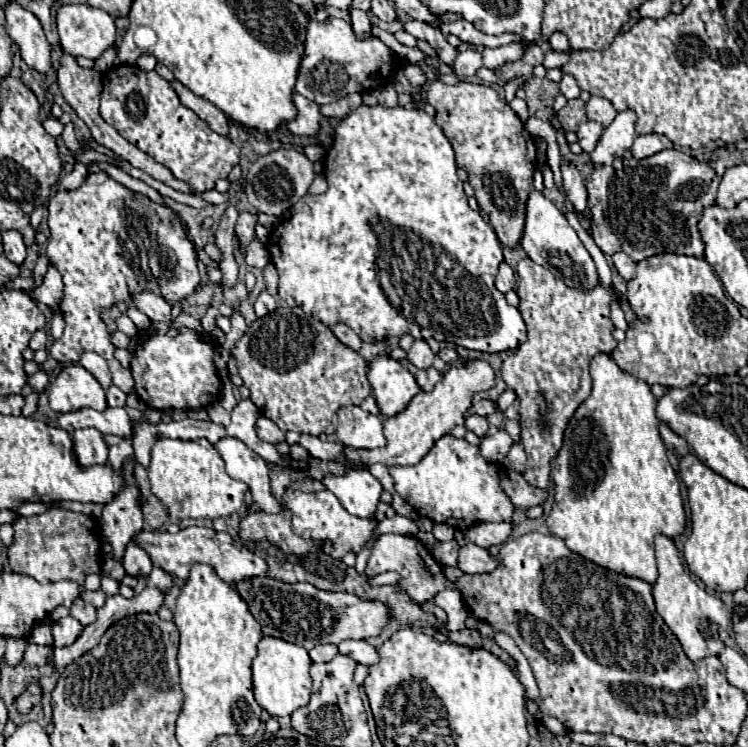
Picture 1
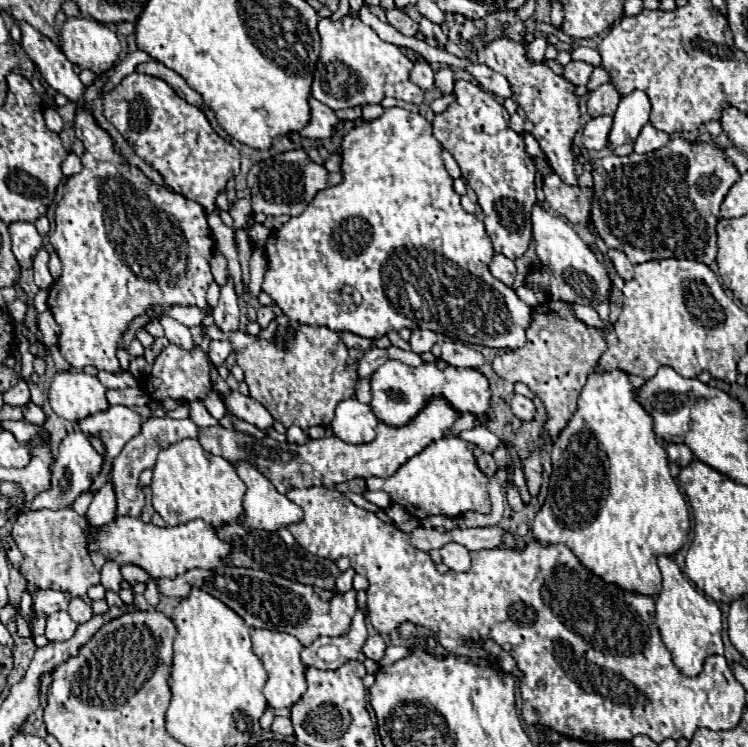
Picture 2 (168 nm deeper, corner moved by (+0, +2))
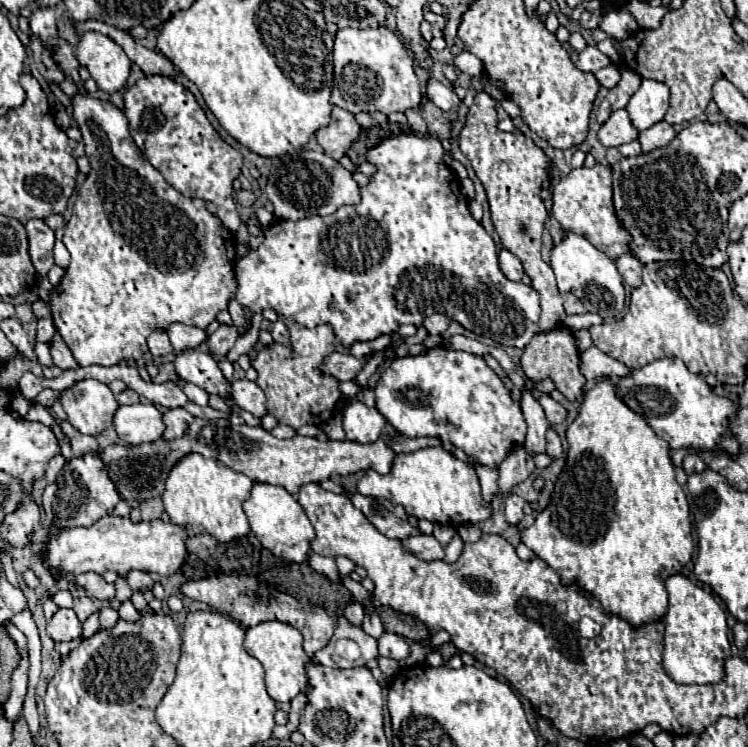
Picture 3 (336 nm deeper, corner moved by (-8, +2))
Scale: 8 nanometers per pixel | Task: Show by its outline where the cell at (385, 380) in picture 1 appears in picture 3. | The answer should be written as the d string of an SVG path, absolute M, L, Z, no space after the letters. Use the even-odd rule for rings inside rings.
M438 346L422 356L396 358L390 364L390 368L384 370L382 378L374 388L374 394L376 394L376 408L398 434L406 438L436 436L444 442L452 442L456 448L462 448L466 454L474 456L476 462L486 466L498 466L512 450L512 446L524 442L526 422L522 418L520 406L512 400L510 392L506 390L502 380L488 368L484 358L468 352L458 352L458 350L448 350L446 346Z

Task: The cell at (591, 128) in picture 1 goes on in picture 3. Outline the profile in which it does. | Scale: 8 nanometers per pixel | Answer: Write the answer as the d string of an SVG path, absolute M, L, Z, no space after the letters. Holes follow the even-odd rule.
M626 110L612 112L612 116L598 130L598 140L604 146L618 148L620 144L626 144L626 142L630 142L634 138L638 138L638 132L634 130L634 126L632 126Z

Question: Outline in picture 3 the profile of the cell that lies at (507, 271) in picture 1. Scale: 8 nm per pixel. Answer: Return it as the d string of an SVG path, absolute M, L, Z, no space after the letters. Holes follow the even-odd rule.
M500 250L500 270L504 272L504 276L508 280L522 280L524 276L524 268L522 268L522 262L508 250Z

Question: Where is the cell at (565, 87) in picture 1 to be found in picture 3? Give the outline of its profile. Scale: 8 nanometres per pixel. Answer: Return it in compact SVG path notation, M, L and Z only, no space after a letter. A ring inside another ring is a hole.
M586 46L586 50L580 54L580 58L576 62L576 68L582 72L596 74L600 68L604 68L608 64L610 64L610 58L604 56L596 46Z

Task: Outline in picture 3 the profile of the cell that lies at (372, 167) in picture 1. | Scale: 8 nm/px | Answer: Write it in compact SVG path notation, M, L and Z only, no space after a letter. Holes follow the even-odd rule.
M414 132L390 134L388 138L378 142L374 148L368 148L366 150L366 162L374 164L376 172L370 176L370 182L360 188L360 204L342 206L334 214L328 214L328 216L322 216L322 218L304 218L304 220L298 220L298 222L280 220L280 222L272 224L266 230L260 248L248 252L248 256L244 256L242 260L236 262L236 268L234 268L236 280L238 280L236 300L242 306L248 306L252 312L262 312L266 308L274 308L286 320L298 322L304 328L314 328L318 324L330 324L334 334L338 336L338 340L346 348L350 348L350 344L358 342L358 340L374 340L374 338L378 338L382 334L398 332L398 328L402 324L422 326L424 318L428 318L432 314L444 314L450 320L454 320L460 326L464 326L466 330L470 330L470 332L474 332L478 336L486 336L486 338L490 338L490 340L494 340L494 342L498 342L502 346L524 348L532 340L532 336L538 334L538 320L540 320L538 292L532 286L526 286L524 282L512 282L512 280L508 280L502 274L502 270L498 266L496 244L494 244L492 236L484 230L484 226L478 220L474 220L474 216L470 214L468 200L460 192L454 172L444 162L444 154L446 154L446 150L442 148L438 138L432 138L430 134L422 136L422 134L414 134Z

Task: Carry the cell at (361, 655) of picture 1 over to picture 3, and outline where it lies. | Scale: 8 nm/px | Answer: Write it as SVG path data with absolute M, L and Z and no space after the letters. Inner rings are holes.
M384 632L378 638L378 652L380 652L380 656L388 656L388 658L394 658L394 660L402 660L402 658L408 656L410 650L408 650L406 640L402 640L396 634Z

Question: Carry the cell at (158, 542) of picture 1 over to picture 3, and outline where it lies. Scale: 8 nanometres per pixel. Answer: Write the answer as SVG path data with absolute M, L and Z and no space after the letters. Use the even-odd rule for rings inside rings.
M104 516L88 528L82 526L64 530L58 538L54 538L54 542L50 542L44 564L72 574L82 574L88 570L96 574L104 574L108 570L116 574L128 574L130 570L144 570L156 572L160 576L170 576L176 574L190 556L186 548L188 538L190 534L186 526L178 526L172 522L140 520L134 524L130 518Z

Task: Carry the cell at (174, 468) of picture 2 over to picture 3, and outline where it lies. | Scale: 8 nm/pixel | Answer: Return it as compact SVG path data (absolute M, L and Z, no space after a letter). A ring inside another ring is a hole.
M186 454L168 472L162 502L174 524L186 524L192 534L214 534L220 542L246 536L250 532L248 518L242 510L244 500L250 496L252 480L228 468L216 458L204 458L202 454Z

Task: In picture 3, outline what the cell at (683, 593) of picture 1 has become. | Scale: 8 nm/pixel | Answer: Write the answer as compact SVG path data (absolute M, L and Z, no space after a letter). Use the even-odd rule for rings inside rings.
M672 574L666 578L666 590L670 596L670 606L664 616L664 670L678 684L714 684L722 680L724 660L730 656L728 624L725 610L718 606L712 594L704 592L700 586L692 584L684 574Z

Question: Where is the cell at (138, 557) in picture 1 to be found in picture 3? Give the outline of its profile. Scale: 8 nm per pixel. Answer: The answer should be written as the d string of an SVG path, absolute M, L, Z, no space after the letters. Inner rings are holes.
M132 570L128 576L128 584L132 590L140 590L140 592L146 592L146 590L152 590L154 586L154 580L148 572L140 572L140 570Z

